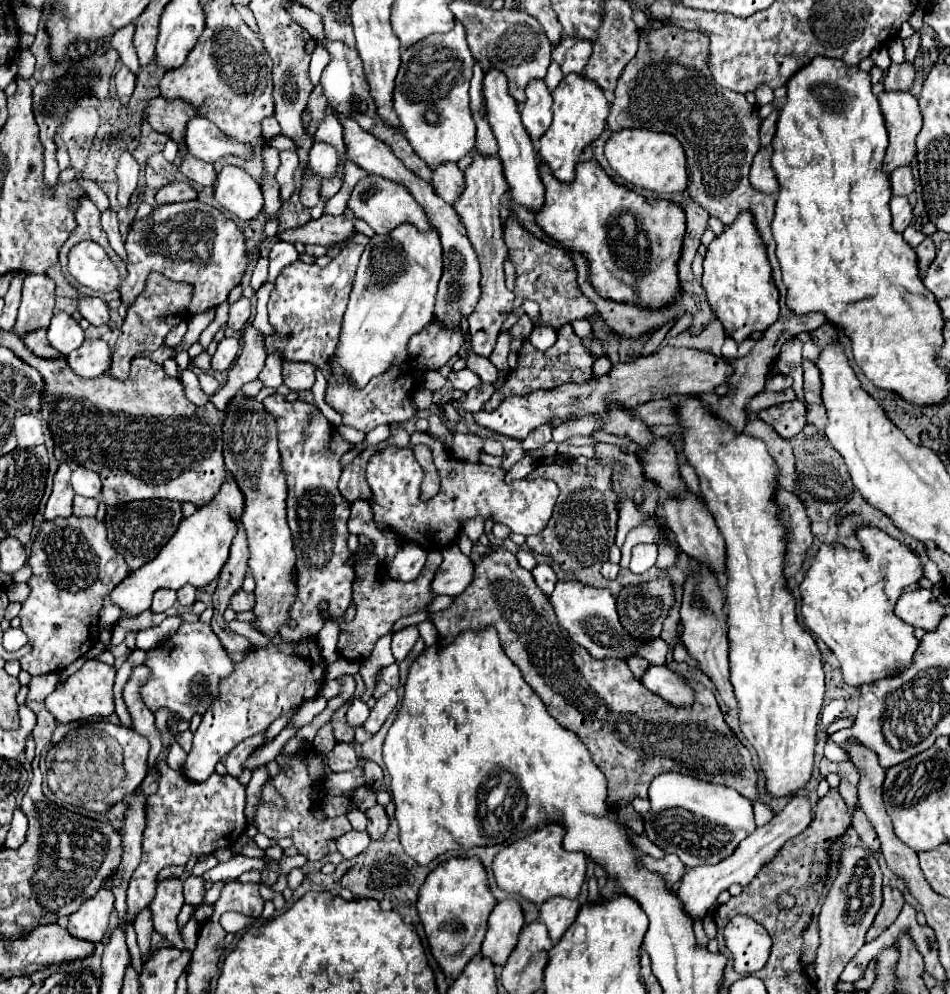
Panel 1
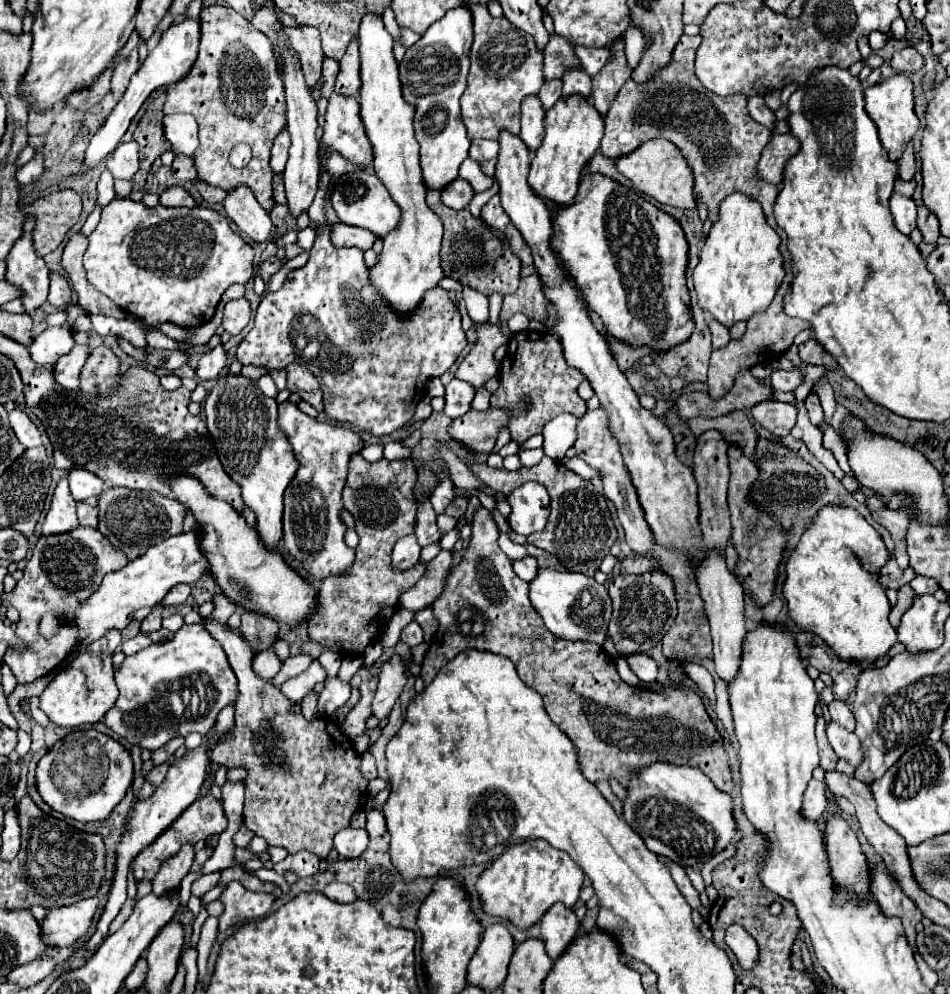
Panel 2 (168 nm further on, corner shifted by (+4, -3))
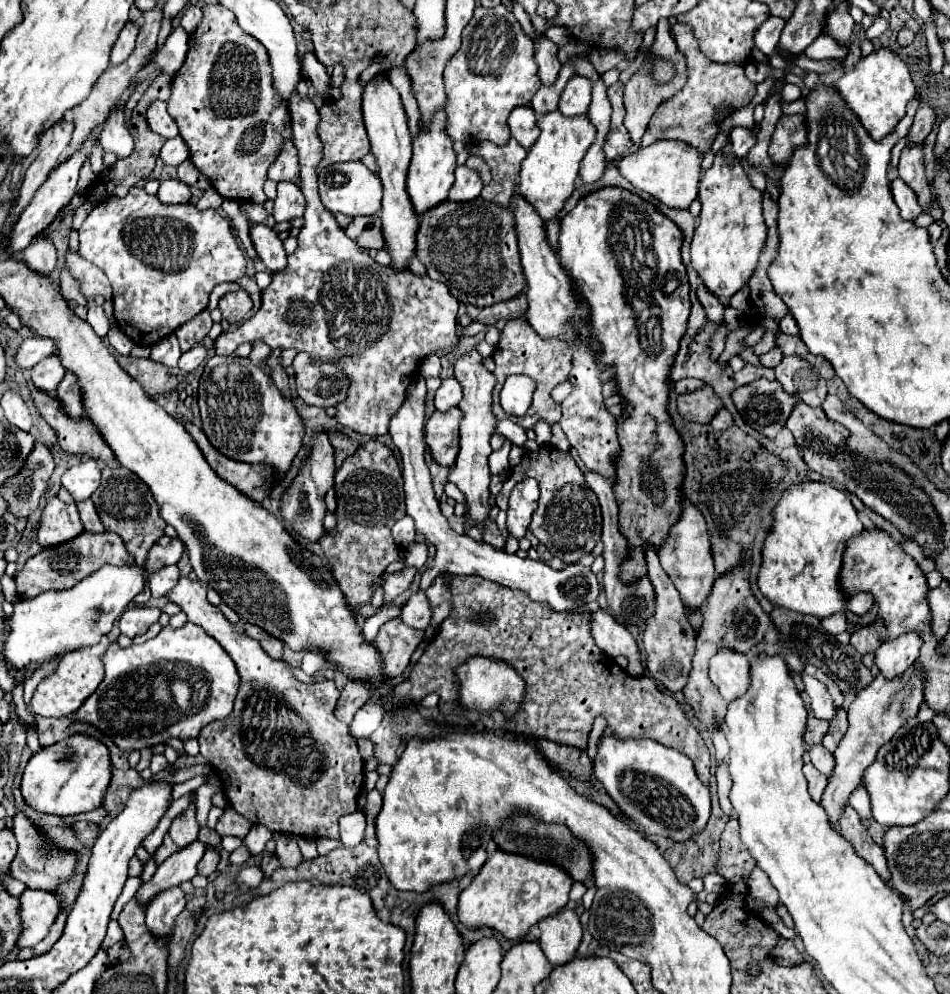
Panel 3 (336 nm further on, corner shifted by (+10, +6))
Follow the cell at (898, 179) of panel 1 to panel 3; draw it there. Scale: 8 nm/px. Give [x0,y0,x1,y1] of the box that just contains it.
[906,105,934,147]

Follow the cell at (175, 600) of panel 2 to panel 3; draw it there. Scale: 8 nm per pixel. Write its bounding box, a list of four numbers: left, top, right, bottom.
[148,565,180,597]

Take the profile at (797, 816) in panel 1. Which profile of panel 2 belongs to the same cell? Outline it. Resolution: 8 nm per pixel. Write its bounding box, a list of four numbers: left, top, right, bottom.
[802,780,826,820]

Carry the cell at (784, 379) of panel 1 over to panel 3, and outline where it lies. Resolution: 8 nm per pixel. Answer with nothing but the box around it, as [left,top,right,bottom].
[776,355,828,405]

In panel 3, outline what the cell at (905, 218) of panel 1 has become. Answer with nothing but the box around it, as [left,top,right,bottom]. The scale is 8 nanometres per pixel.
[890,177,922,221]

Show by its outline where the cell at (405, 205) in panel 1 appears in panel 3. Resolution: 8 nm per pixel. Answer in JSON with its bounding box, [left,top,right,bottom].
[318,161,382,217]

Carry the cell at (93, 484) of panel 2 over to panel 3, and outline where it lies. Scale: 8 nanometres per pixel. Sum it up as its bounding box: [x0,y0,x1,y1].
[62,459,100,501]

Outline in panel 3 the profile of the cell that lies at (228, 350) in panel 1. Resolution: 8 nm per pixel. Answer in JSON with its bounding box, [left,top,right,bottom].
[178,343,208,373]

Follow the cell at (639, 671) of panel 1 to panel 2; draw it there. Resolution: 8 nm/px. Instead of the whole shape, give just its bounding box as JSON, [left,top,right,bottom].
[608,572,676,656]

